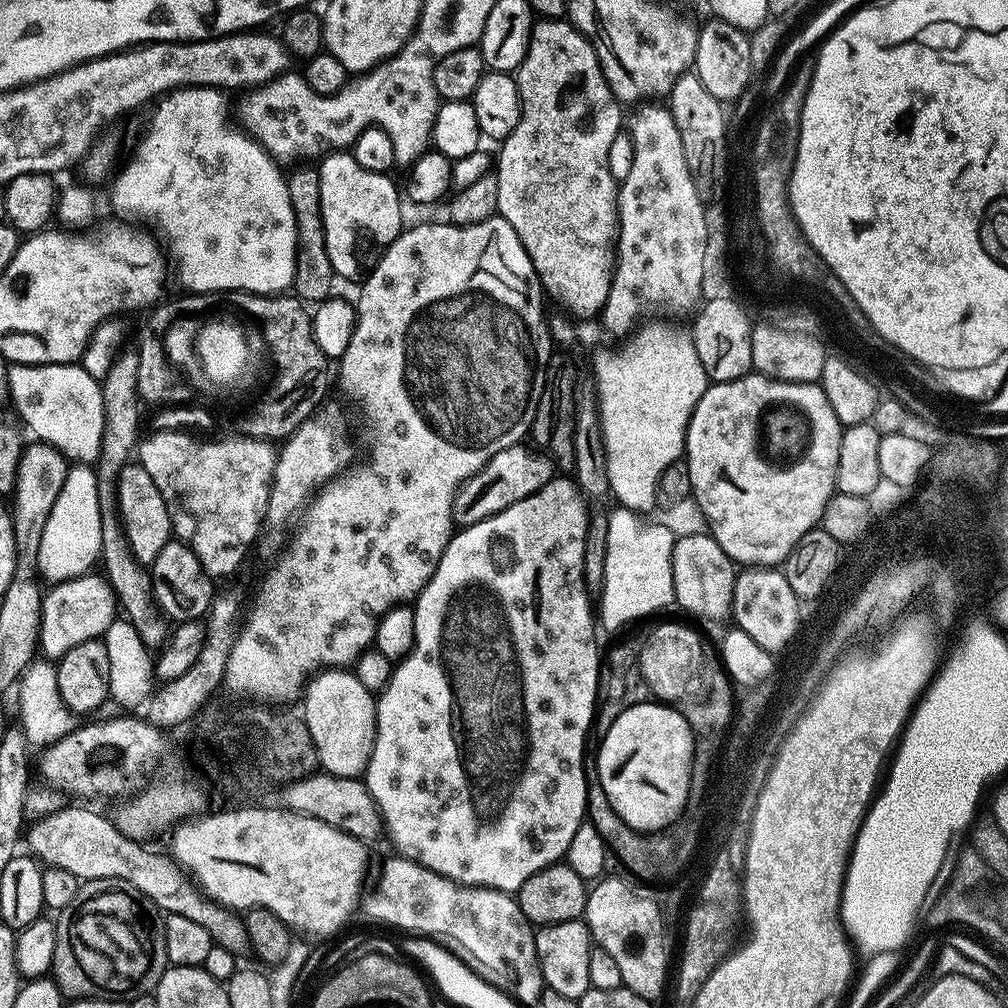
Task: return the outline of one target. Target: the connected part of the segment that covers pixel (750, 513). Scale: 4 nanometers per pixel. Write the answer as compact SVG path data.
M749 374L738 378L734 382L722 382L721 384L709 383L708 389L698 398L698 404L690 414L688 429L684 438L683 459L688 460L688 484L690 495L701 508L706 521L706 528L712 537L729 556L740 566L755 566L757 568L771 568L783 565L785 557L811 528L819 525L824 507L828 499L836 492L836 463L838 462L837 446L840 444L842 426L826 402L826 396L819 383L803 384L802 382L786 382L775 380L769 376Z

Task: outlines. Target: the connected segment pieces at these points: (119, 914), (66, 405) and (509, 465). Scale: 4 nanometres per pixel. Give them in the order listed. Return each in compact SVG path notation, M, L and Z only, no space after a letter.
M98 878L97 880L86 880L81 883L78 894L74 894L74 898L70 898L70 902L65 908L59 909L58 915L55 917L56 921L56 941L54 942L54 958L52 959L52 966L50 969L51 979L56 981L56 985L60 987L60 991L64 993L68 998L106 998L107 996L115 996L117 1000L128 1000L133 996L143 996L151 993L155 989L156 983L162 978L162 974L169 968L168 956L162 956L158 954L158 946L160 950L166 948L166 944L160 944L160 935L162 934L144 934L144 940L150 940L150 936L158 936L158 944L156 948L148 950L148 948L142 948L140 940L138 944L134 942L134 934L130 934L130 922L134 920L134 914L136 914L136 906L134 902L138 902L138 886L130 886L130 882L126 882L122 878Z
M8 364L8 392L12 395L12 404L20 415L19 423L33 432L37 441L51 444L69 461L95 465L99 460L100 443L103 440L104 414L103 390L101 381L90 378L86 370L75 364Z
M523 443L511 444L506 450L498 450L484 466L473 474L467 482L461 484L452 502L453 525L477 524L502 510L506 506L514 506L514 502L522 502L522 498L530 498L542 486L549 484L554 478L554 464L543 451L535 452L532 448L524 448Z

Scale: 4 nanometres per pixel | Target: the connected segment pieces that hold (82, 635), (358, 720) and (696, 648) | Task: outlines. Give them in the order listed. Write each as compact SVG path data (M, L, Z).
M89 574L53 583L44 593L40 611L39 651L48 658L62 657L66 650L74 650L81 642L101 639L117 619L116 591L103 575Z
M326 668L315 673L304 685L303 704L304 725L310 730L310 738L314 742L319 767L332 776L363 777L366 766L370 762L376 733L376 696L374 693L366 690L362 682L358 682L355 671L348 668Z
M664 620L661 624L640 628L624 640L624 648L636 651L637 675L644 688L648 688L648 696L664 696L664 704L677 708L697 733L711 733L717 724L723 724L728 716L728 707L734 703L734 684L721 663L717 649L713 645L711 648L690 625L679 624L676 620Z

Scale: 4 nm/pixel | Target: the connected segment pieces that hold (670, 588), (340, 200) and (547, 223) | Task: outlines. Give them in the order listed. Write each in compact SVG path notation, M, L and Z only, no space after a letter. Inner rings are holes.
M619 506L613 507L613 512L609 511L607 513L608 518L608 529L606 530L606 568L604 570L604 584L600 588L598 593L598 599L600 599L600 604L598 600L598 624L601 629L604 628L608 632L616 632L619 630L623 624L628 624L631 620L640 620L643 616L648 616L651 612L656 612L659 608L664 608L667 604L671 605L674 601L674 583L671 577L671 548L674 546L677 537L666 527L658 524L657 522L651 522L647 524L647 519L641 518L637 513L631 512L628 508L621 508Z
M329 151L320 162L320 213L322 226L326 230L326 254L330 254L330 266L337 277L363 277L375 266L390 242L394 242L394 238L401 234L405 223L404 216L400 213L401 189L400 192L396 189L391 175L358 166L351 151Z
M540 18L533 23L526 58L522 58L514 75L520 95L520 117L518 126L499 145L500 157L494 160L498 182L496 211L514 226L526 254L530 254L541 289L551 299L553 296L565 313L595 317L603 309L612 285L618 181L608 169L607 154L615 136L622 132L622 105L602 74L591 42L564 18Z

